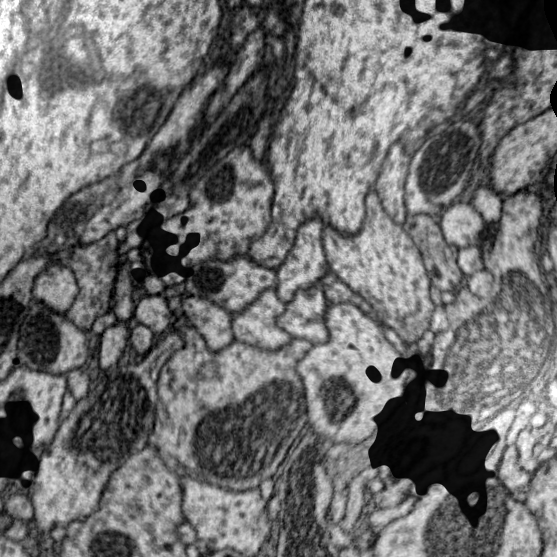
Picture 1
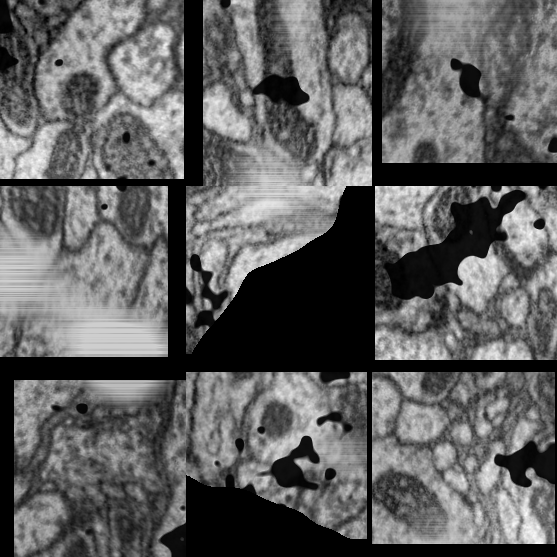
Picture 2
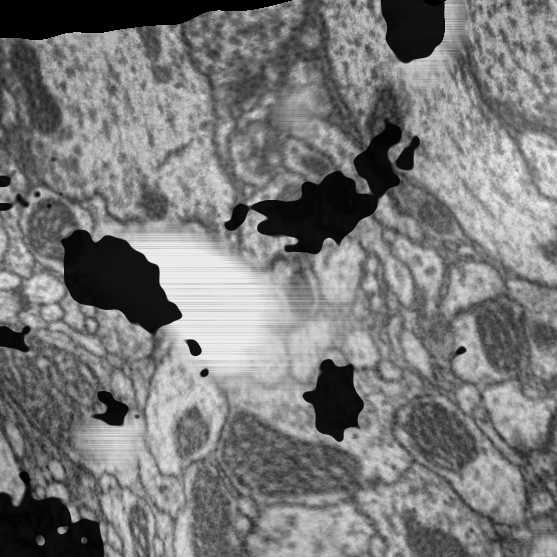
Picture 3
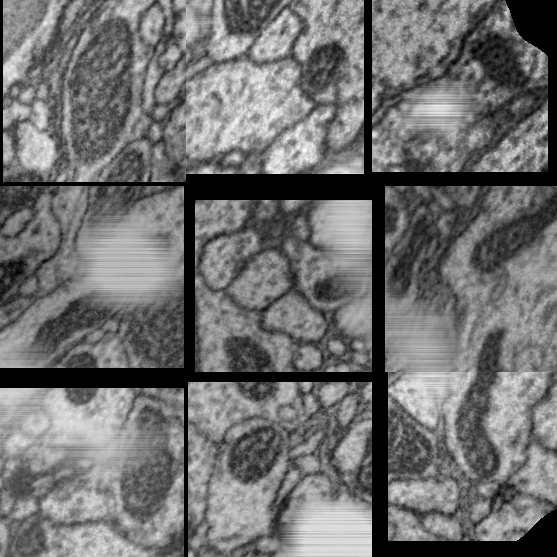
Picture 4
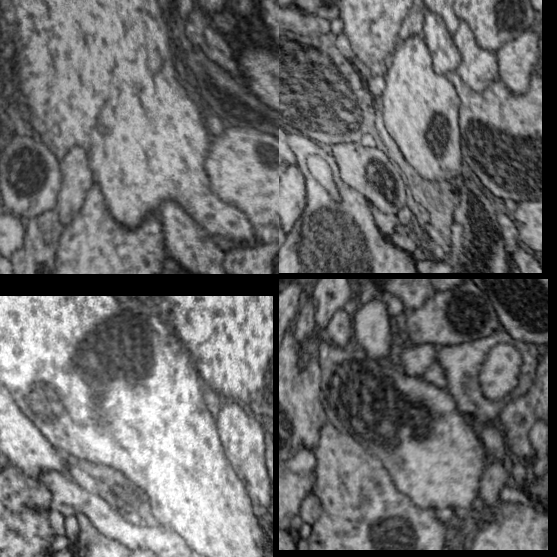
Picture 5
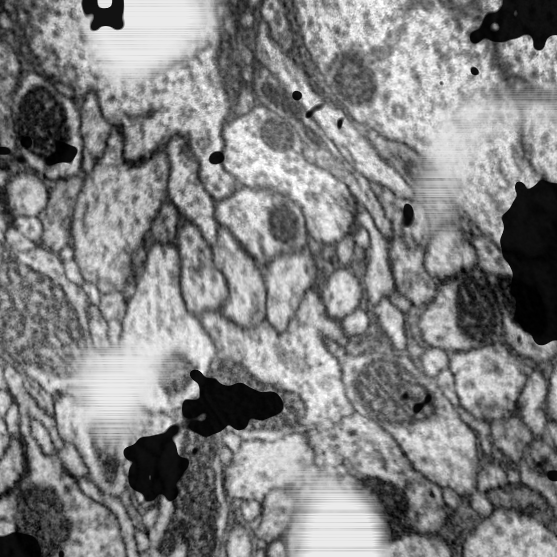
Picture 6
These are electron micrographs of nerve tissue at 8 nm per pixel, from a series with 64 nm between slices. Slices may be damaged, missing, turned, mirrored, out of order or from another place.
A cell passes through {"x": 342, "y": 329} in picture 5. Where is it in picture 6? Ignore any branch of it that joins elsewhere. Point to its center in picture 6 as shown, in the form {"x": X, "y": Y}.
{"x": 357, "y": 324}

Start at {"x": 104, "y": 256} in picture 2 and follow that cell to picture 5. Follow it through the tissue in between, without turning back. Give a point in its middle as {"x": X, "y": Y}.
{"x": 103, "y": 267}

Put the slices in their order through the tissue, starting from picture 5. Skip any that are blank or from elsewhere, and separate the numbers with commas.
5, 1, 6, 3, 4, 2

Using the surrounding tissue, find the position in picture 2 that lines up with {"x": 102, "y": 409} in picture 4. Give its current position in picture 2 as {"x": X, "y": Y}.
{"x": 308, "y": 423}

